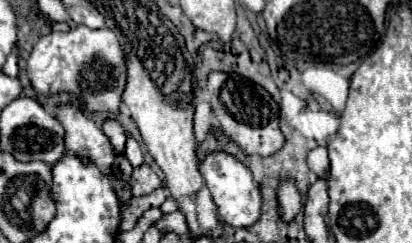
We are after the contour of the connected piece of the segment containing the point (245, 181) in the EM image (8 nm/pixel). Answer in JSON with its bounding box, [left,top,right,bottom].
[200,151,262,227]

